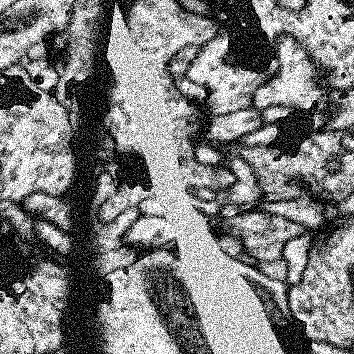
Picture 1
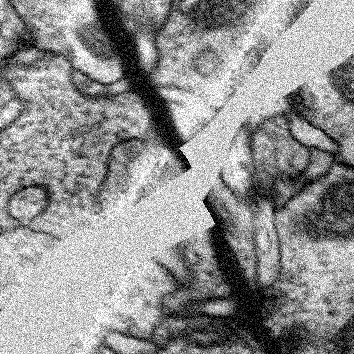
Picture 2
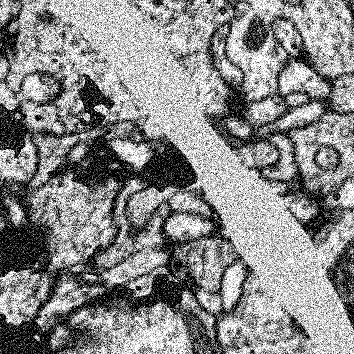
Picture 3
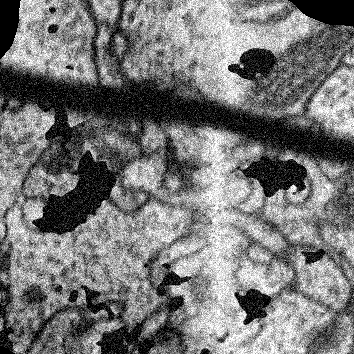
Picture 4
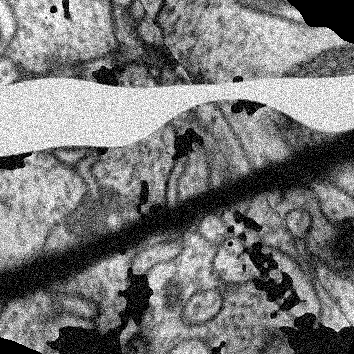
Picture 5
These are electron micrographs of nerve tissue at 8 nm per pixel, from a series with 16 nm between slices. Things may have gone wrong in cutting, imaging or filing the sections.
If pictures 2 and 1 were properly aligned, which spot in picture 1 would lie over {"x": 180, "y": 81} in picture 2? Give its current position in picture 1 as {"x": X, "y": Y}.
{"x": 263, "y": 170}

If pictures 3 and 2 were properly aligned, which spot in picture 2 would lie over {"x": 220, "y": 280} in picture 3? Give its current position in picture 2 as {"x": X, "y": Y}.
{"x": 299, "y": 143}

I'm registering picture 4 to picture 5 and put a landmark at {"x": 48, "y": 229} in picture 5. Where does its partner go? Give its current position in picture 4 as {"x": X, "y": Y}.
{"x": 25, "y": 173}

